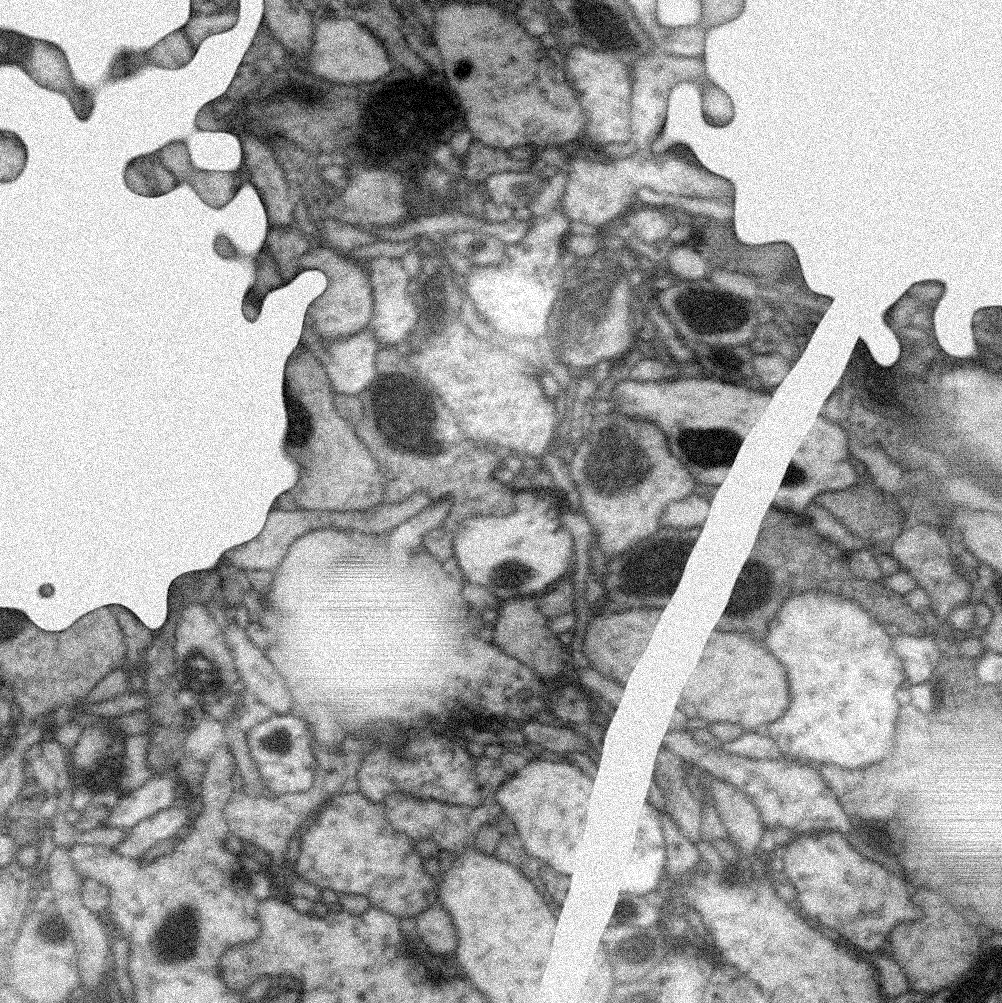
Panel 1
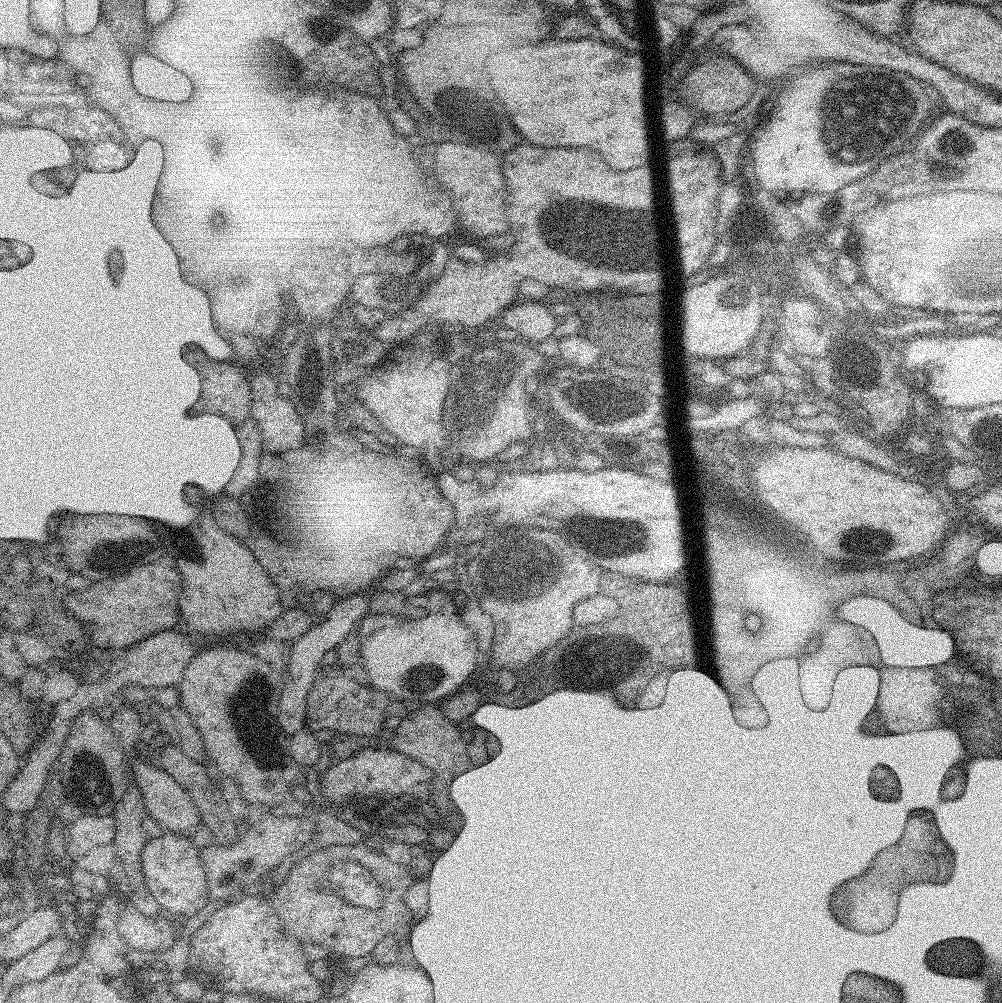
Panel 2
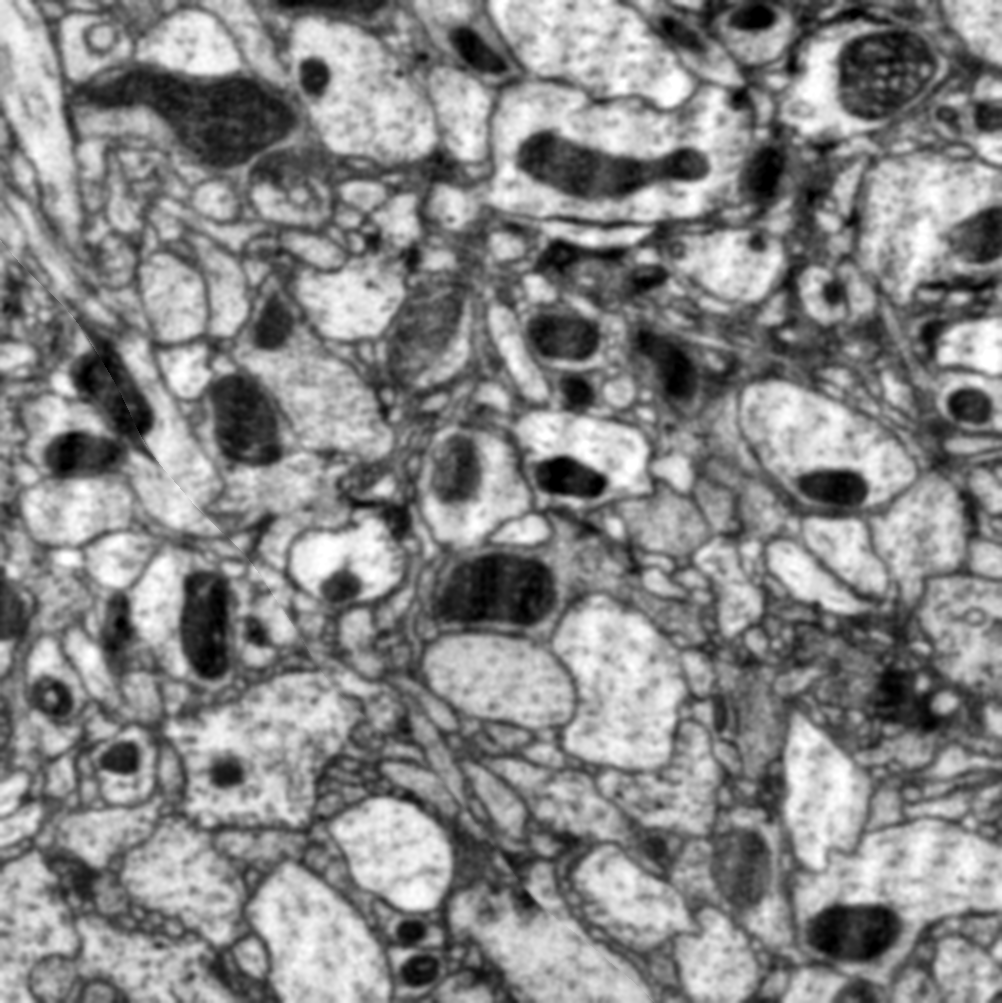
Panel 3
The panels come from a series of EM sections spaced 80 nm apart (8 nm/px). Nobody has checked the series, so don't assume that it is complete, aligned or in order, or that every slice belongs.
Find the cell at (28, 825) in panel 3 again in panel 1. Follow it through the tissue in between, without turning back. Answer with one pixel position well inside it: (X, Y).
(162, 826)

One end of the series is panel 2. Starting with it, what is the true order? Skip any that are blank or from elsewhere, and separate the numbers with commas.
2, 1, 3

